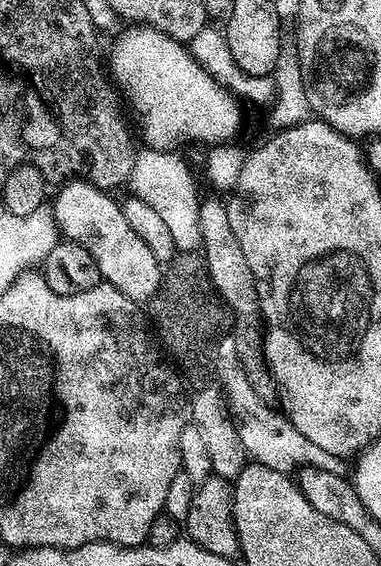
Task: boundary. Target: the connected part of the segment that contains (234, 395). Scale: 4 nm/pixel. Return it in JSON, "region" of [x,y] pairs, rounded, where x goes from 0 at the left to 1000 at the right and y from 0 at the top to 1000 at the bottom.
{"region":[[[591,592],[567,611],[564,670],[585,680],[588,696],[601,717],[604,735],[622,756],[625,770],[648,804],[693,825],[722,832],[764,836],[785,823],[824,823],[853,827],[861,834],[900,836],[900,811],[877,800],[848,797],[835,784],[761,749],[756,737],[727,719],[714,721],[672,689],[656,668],[656,657],[643,650],[625,629],[619,599],[612,592]]]}

